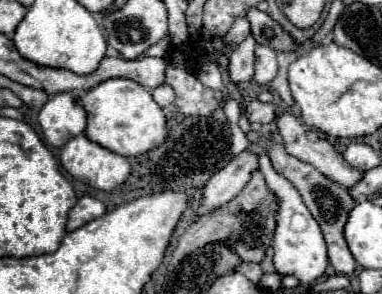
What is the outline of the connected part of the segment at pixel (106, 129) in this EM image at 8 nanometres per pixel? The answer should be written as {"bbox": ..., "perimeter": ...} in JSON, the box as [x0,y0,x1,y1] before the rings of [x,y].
{"bbox":[77,78,167,156],"perimeter":[[[111,78],[95,88],[81,92],[77,102],[85,108],[87,128],[85,136],[121,156],[137,156],[167,140],[167,122],[163,108],[157,106],[151,92],[127,78]]]}

